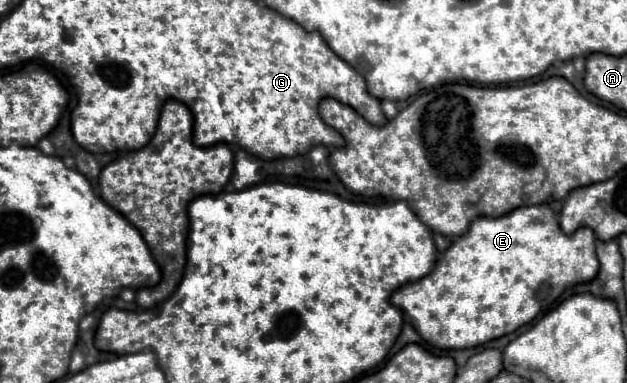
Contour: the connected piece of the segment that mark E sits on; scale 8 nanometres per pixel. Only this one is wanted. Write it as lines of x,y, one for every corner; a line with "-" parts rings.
546,203
516,207
502,217
476,217
426,277
396,289
390,301
410,317
430,345
476,347
536,319
568,285
592,281
600,267
594,245
596,237
590,227
566,235

